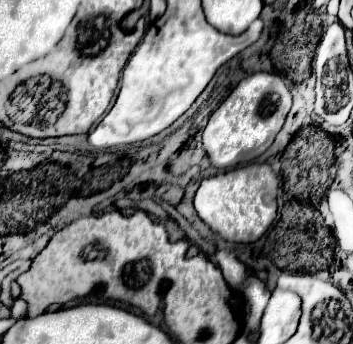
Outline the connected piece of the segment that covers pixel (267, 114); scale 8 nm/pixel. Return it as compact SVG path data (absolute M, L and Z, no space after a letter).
M262 71L244 77L232 89L226 101L210 115L208 125L202 131L202 143L210 163L218 169L230 169L260 157L272 145L276 133L282 129L290 107L292 95L282 75Z

